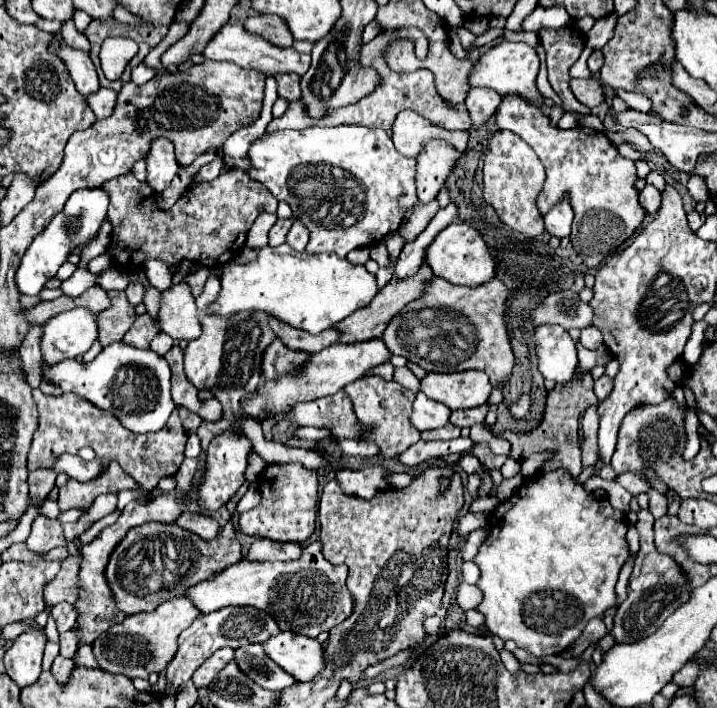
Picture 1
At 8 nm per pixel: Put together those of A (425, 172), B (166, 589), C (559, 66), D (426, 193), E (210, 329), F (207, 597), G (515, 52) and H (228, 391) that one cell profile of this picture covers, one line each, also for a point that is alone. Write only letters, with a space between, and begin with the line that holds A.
A D
B
C
E H
F
G

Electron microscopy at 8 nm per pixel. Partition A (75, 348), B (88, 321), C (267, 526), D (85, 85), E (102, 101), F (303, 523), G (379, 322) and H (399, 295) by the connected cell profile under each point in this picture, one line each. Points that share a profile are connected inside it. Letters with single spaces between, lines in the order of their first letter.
A B
C F
D
E
G H

